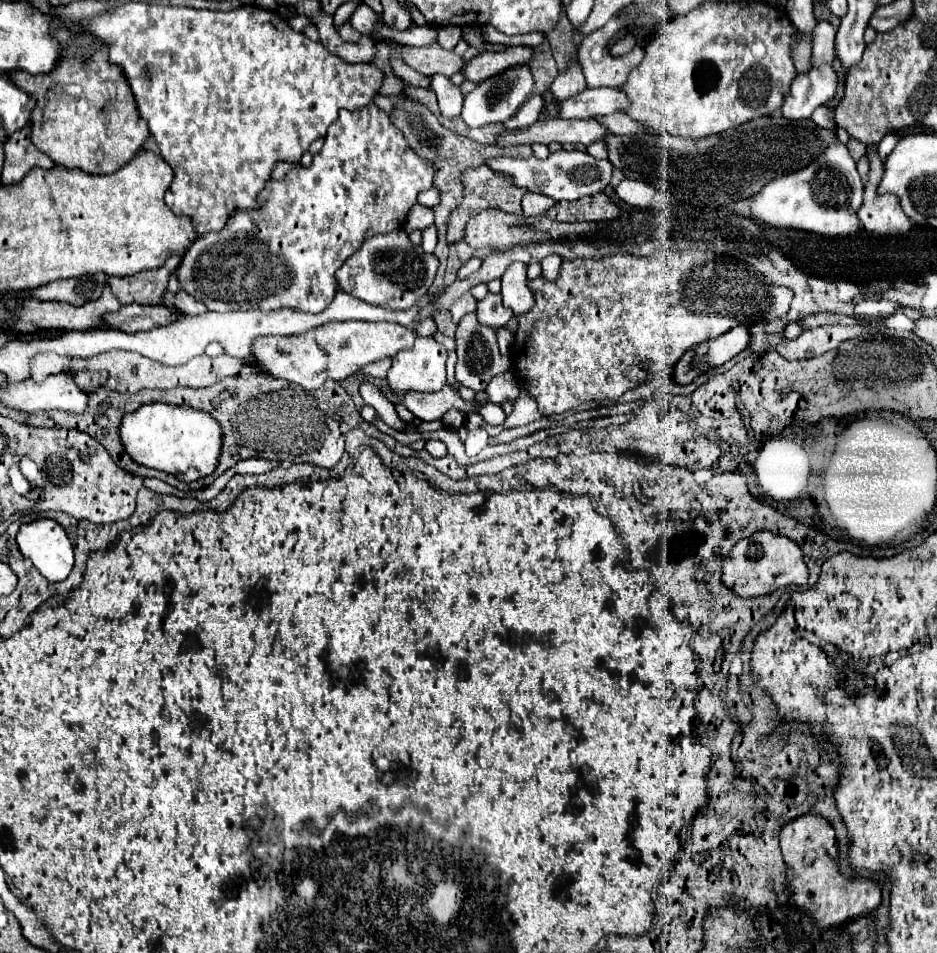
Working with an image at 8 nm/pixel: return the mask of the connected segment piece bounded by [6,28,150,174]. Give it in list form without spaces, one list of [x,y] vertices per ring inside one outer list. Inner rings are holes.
[[[56,28],[52,32],[56,40],[64,46],[62,56],[56,64],[56,68],[48,74],[28,74],[24,70],[12,72],[6,78],[10,78],[20,90],[24,90],[28,96],[34,98],[36,106],[30,114],[32,124],[32,144],[48,154],[58,166],[64,168],[78,168],[82,172],[90,174],[112,174],[118,168],[122,168],[128,160],[136,156],[136,152],[142,148],[144,140],[150,136],[148,124],[144,118],[140,118],[136,100],[132,96],[132,90],[128,88],[128,80],[124,76],[124,70],[118,64],[112,64],[108,60],[108,44],[100,44],[92,34],[74,34],[68,28]],[[92,48],[90,58],[84,58],[84,52]]]

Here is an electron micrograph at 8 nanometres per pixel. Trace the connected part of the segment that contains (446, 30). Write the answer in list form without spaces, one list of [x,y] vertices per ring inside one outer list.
[[[442,26],[438,30],[438,44],[444,48],[454,48],[458,44],[458,40],[462,38],[462,30],[460,26]]]

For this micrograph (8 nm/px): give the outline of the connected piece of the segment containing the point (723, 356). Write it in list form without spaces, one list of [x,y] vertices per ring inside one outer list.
[[[740,326],[740,328],[732,328],[732,332],[726,332],[716,340],[708,340],[704,344],[694,346],[676,364],[674,380],[682,386],[694,382],[698,376],[706,374],[708,368],[722,366],[724,362],[732,360],[736,354],[746,350],[748,338],[750,338],[748,328]]]

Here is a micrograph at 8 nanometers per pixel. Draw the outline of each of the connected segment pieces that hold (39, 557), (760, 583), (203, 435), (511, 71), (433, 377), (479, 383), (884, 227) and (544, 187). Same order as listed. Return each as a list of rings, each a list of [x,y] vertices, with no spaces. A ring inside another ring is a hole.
[[[54,520],[22,524],[16,536],[20,552],[32,560],[48,582],[62,582],[74,568],[74,546],[64,528]]]
[[[756,532],[750,538],[740,540],[730,554],[722,562],[722,582],[736,596],[742,598],[758,598],[776,592],[784,586],[802,586],[808,582],[808,568],[802,558],[800,546],[786,538],[776,536],[772,532]]]
[[[162,402],[144,404],[136,412],[126,414],[122,420],[120,438],[132,460],[148,468],[174,474],[184,482],[194,482],[214,474],[224,444],[224,432],[210,412]]]
[[[518,64],[512,66],[484,82],[480,82],[476,86],[474,92],[470,92],[464,98],[464,108],[462,108],[462,120],[470,126],[470,128],[482,128],[486,124],[494,124],[494,122],[506,122],[512,116],[518,114],[518,110],[522,108],[522,104],[530,98],[534,88],[534,78],[532,78],[532,70],[530,64]]]
[[[416,338],[414,348],[402,350],[392,358],[392,366],[388,370],[388,388],[392,388],[394,396],[404,396],[408,392],[440,392],[446,386],[446,358],[448,352],[434,338]]]
[[[466,314],[460,324],[458,324],[458,330],[456,330],[456,342],[458,342],[458,364],[456,364],[456,378],[462,386],[468,386],[472,388],[474,392],[480,392],[480,390],[486,390],[488,382],[498,376],[498,374],[504,374],[508,368],[510,368],[510,360],[504,358],[500,352],[498,352],[498,340],[496,340],[496,332],[488,326],[482,326],[478,320],[476,320],[476,314]]]
[[[868,146],[870,172],[864,192],[864,204],[858,210],[858,218],[866,232],[874,234],[902,234],[912,228],[912,220],[904,216],[900,202],[892,194],[878,194],[876,188],[880,184],[880,176],[884,176],[884,162],[880,160],[874,146]]]
[[[560,150],[556,154],[550,154],[546,160],[538,160],[538,158],[528,158],[528,160],[514,160],[514,158],[494,158],[488,162],[488,166],[500,174],[512,176],[514,184],[520,188],[528,188],[530,192],[536,194],[544,194],[550,196],[558,202],[566,200],[578,200],[584,196],[594,196],[596,192],[602,192],[612,178],[612,164],[610,160],[596,160],[592,158],[588,152],[566,152]]]

